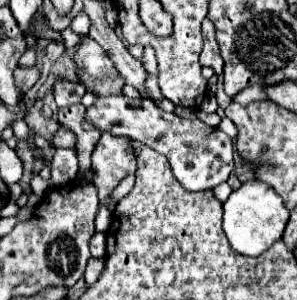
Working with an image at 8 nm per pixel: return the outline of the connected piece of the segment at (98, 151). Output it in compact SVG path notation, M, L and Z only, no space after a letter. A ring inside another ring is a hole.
M102 133L94 153L92 153L92 183L98 189L100 203L114 209L110 195L114 187L130 173L136 171L136 159L132 155L132 147L128 147L130 139L114 137Z

